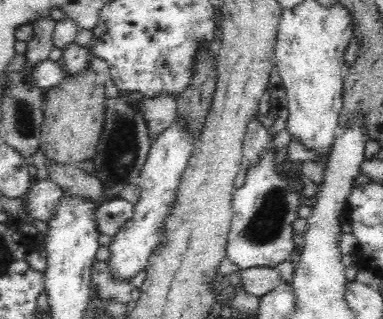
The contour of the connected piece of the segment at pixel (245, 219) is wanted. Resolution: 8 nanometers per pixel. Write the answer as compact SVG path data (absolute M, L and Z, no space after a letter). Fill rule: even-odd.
M268 146L261 154L260 159L251 164L245 176L245 183L233 191L232 205L233 218L231 228L227 237L227 252L225 257L228 261L238 266L239 273L254 266L277 267L279 263L290 258L294 251L294 227L292 222L298 219L298 208L303 205L304 196L302 192L294 190L288 182L282 178L276 168L276 151Z

